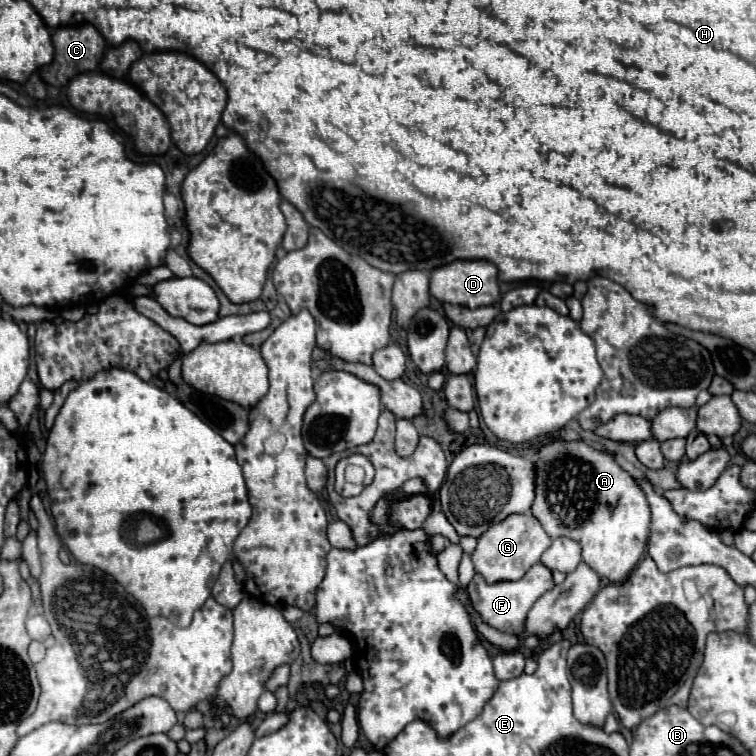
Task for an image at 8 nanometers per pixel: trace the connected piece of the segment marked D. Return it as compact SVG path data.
M474 259L474 261L454 261L442 267L432 269L430 273L430 295L436 297L440 303L462 305L468 309L478 309L484 305L494 305L500 299L498 289L498 271L490 261Z

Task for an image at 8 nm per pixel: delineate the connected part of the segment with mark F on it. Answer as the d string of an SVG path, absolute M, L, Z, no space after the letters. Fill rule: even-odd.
M542 563L532 565L528 569L528 573L518 581L500 581L500 583L488 585L480 575L474 575L474 579L472 579L472 605L478 611L478 615L482 617L482 621L488 623L490 627L496 627L502 633L520 635L522 623L526 619L526 611L530 611L534 601L542 593L546 593L550 587L554 587L552 573Z

